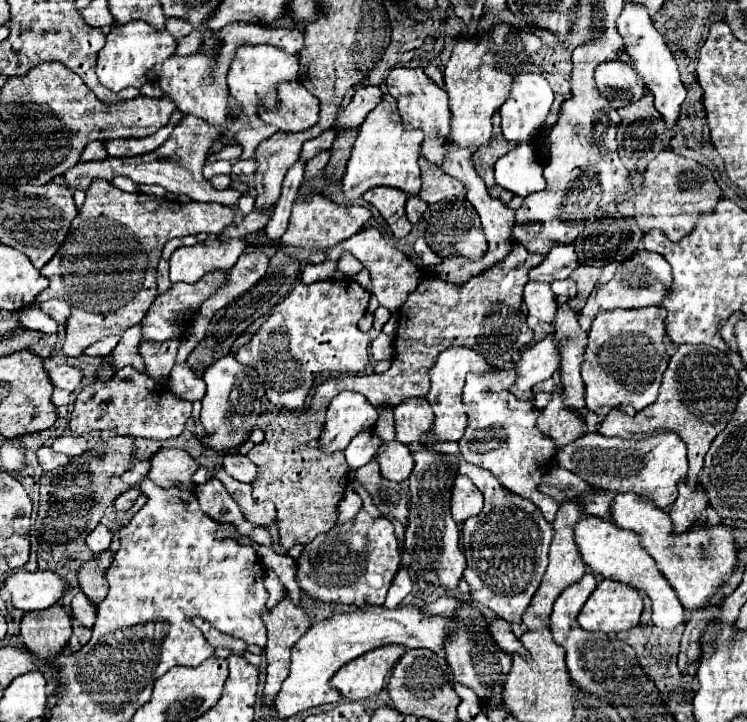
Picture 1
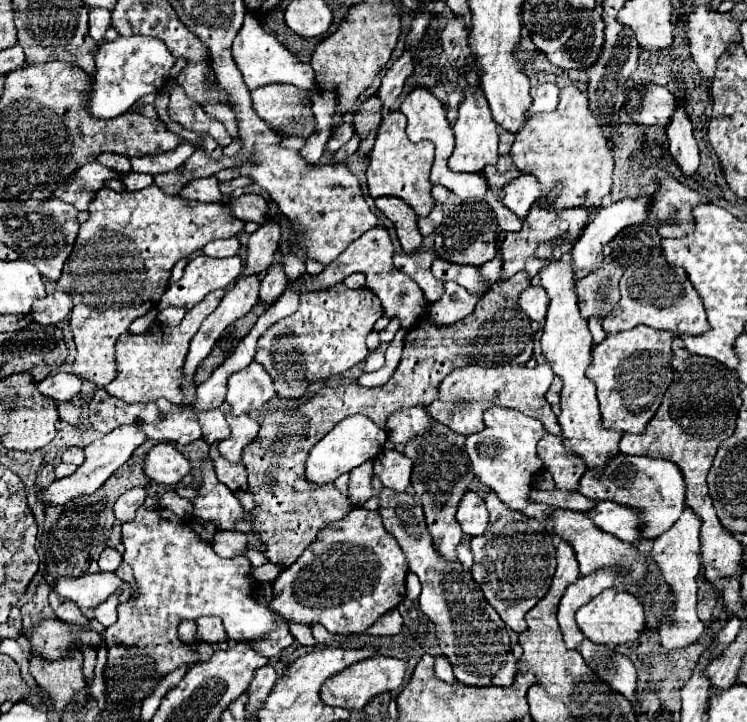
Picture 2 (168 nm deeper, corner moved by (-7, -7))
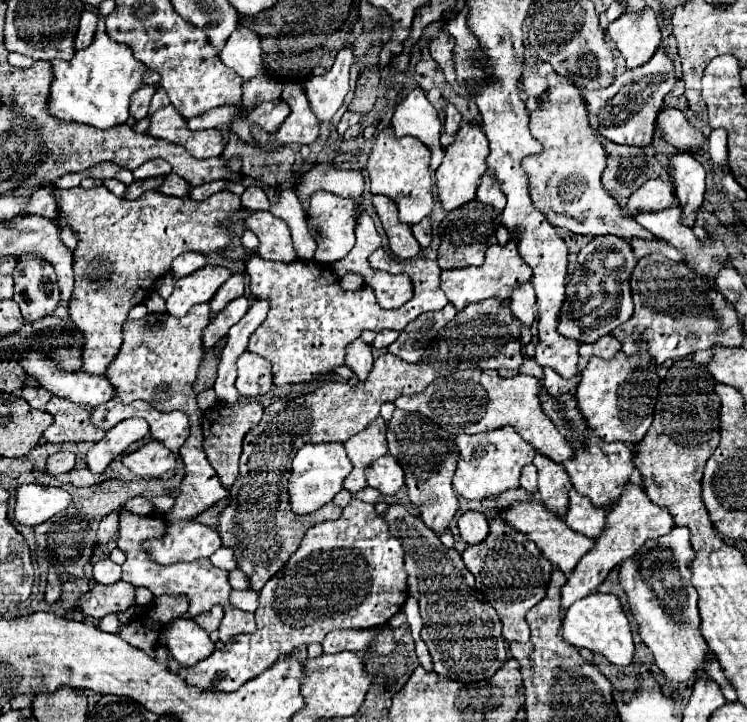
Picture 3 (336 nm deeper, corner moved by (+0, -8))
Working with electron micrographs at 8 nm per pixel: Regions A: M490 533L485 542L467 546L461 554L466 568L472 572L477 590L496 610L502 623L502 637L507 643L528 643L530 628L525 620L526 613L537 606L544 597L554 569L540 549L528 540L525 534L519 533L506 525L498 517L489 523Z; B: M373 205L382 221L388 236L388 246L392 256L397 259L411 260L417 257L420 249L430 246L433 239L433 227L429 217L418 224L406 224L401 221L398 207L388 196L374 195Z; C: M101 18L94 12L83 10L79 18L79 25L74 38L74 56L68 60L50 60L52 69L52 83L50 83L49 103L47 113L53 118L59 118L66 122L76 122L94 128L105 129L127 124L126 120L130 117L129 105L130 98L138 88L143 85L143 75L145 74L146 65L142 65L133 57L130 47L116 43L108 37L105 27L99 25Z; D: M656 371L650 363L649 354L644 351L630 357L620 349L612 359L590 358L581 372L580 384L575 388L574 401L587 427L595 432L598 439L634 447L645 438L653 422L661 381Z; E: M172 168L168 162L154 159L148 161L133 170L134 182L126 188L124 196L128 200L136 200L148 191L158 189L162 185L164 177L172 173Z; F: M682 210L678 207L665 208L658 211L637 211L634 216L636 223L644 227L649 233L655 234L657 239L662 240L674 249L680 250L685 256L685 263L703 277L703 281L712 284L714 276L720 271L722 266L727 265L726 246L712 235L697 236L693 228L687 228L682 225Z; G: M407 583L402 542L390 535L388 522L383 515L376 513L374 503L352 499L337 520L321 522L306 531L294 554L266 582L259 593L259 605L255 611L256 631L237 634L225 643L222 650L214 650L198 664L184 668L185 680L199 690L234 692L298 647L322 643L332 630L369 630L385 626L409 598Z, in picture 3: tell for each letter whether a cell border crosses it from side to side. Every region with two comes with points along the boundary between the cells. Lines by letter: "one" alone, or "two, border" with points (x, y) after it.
A: one
B: two, border (411, 225), (410, 229), (413, 237), (421, 248)
C: two, border (98, 24), (91, 43), (86, 47), (76, 50)
D: one
E: two, border (163, 177), (149, 177), (135, 179)
F: one
G: one

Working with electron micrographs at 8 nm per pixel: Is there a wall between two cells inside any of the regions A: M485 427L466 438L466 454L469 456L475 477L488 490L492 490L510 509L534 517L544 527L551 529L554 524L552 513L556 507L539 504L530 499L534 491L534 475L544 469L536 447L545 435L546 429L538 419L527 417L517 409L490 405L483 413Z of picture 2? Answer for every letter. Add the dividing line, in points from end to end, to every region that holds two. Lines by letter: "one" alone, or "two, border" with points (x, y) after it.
A: one

